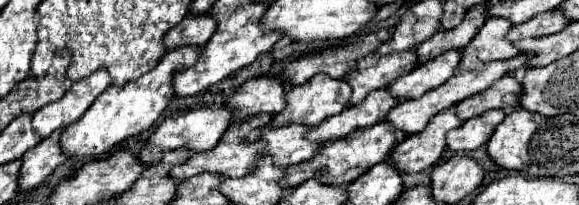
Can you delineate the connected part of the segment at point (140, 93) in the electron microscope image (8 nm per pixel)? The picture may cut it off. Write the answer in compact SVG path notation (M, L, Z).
M186 47L186 49L174 49L168 51L158 65L142 75L136 81L130 81L126 87L116 89L108 87L94 105L70 127L64 129L60 137L60 147L68 159L100 159L102 155L110 153L110 149L134 135L140 135L144 129L148 129L160 113L166 109L166 105L172 101L172 77L180 69L188 69L198 59L200 47Z

